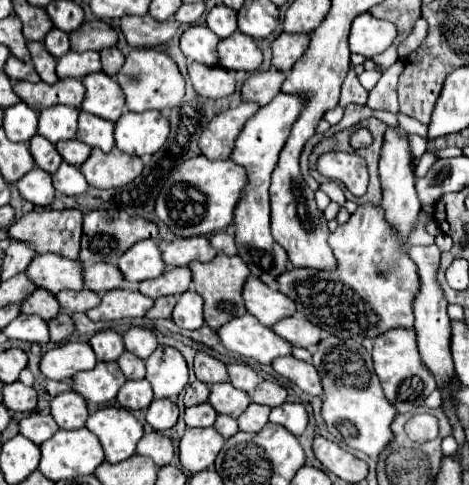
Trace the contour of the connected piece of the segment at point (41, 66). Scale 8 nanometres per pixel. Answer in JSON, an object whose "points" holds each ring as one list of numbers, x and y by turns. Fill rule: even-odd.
{"points":[[29,41,27,43,35,71,39,73,41,81,45,83,55,83,57,75,55,75,55,57,51,57,51,53,47,53,45,45,41,41]]}

